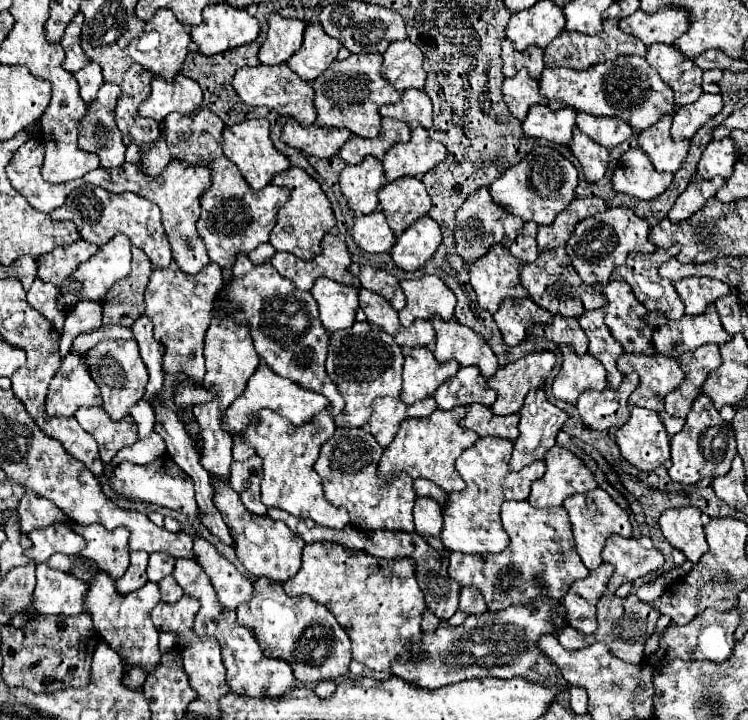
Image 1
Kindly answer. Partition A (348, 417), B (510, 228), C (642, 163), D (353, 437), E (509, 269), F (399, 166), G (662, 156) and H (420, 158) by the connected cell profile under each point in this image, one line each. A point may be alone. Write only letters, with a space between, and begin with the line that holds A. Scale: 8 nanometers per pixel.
A
B
C
D
E
F H
G

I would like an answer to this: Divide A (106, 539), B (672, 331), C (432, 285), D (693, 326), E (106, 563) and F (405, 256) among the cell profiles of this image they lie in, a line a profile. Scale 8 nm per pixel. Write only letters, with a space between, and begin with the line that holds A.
A E
B D
C
F

